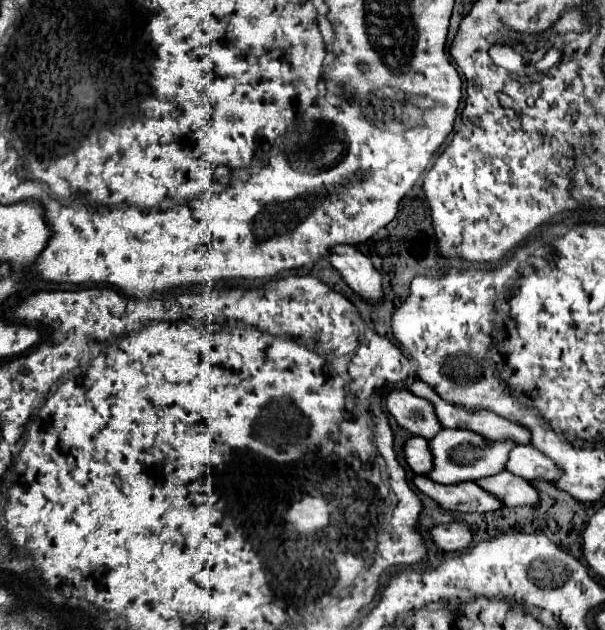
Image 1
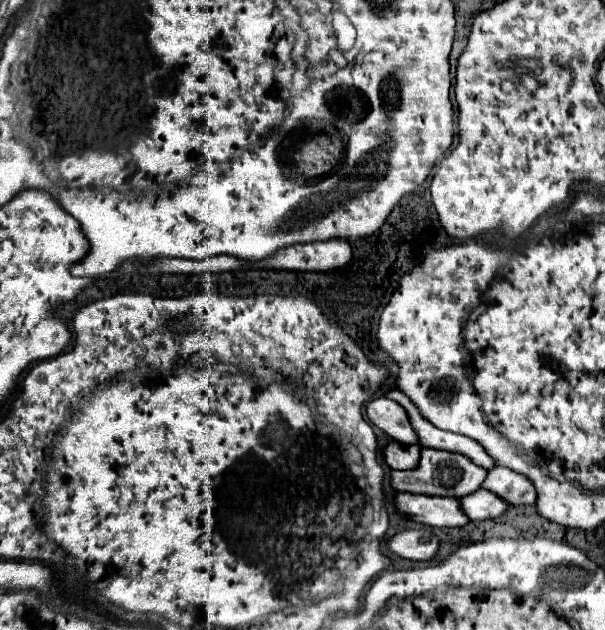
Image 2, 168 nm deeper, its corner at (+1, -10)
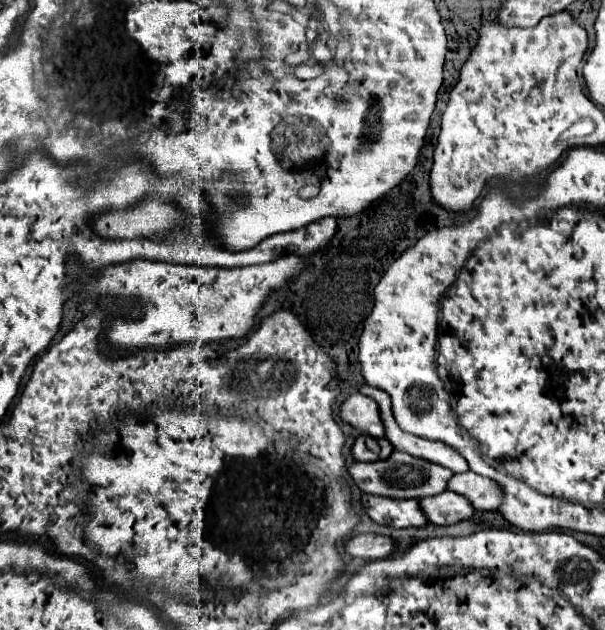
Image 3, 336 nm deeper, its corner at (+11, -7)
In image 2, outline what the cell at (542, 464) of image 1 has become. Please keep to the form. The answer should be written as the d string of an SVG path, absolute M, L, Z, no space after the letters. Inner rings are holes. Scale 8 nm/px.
M491 468L481 488L495 492L509 506L519 506L519 504L527 506L535 502L533 484L525 476L519 476L517 472L511 472L509 468Z

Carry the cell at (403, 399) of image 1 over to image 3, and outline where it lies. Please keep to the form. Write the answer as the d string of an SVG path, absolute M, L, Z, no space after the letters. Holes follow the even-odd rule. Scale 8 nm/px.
M361 393L351 395L341 407L341 417L343 421L347 421L351 427L355 427L357 431L365 435L371 435L375 439L385 437L385 427L381 425L379 405L367 395L361 395Z

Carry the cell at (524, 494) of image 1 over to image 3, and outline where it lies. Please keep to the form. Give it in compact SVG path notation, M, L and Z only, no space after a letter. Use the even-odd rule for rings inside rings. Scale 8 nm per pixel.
M445 491L433 497L423 497L419 503L429 521L435 525L445 525L445 523L453 525L463 519L471 519L475 513L473 505L469 505L465 497L453 491Z

